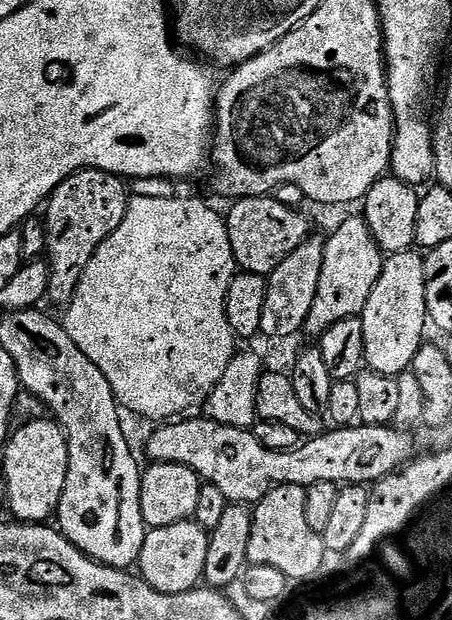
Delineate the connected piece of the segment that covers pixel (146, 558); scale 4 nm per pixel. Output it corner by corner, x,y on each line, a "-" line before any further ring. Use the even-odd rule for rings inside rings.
195,520
154,526
145,533
138,563
139,577
151,584
160,594
181,594
201,585
206,567
209,531
202,529

